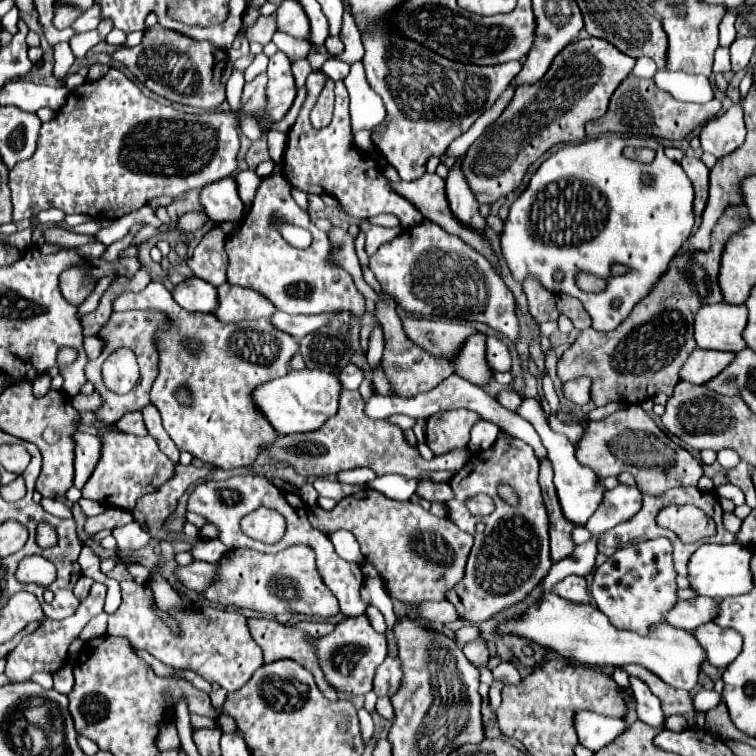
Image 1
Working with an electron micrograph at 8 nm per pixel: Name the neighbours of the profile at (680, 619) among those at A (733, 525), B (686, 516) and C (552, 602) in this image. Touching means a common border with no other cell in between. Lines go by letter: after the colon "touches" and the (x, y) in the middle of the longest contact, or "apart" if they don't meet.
A: apart
B: apart
C: touches (678, 627)

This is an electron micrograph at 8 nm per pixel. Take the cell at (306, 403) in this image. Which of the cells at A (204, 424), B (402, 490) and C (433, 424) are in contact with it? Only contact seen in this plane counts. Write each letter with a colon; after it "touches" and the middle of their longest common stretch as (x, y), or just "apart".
A: touches (260, 410)
B: apart
C: apart

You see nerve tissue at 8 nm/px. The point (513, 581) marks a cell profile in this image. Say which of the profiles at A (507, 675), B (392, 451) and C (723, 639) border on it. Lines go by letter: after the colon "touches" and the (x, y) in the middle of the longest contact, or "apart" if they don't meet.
A: apart
B: touches (463, 464)
C: apart

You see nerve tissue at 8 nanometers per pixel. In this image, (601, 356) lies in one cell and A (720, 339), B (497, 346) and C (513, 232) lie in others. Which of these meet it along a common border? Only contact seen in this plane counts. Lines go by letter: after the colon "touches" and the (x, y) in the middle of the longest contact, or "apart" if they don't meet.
A: touches (695, 315)
B: apart
C: touches (638, 302)

